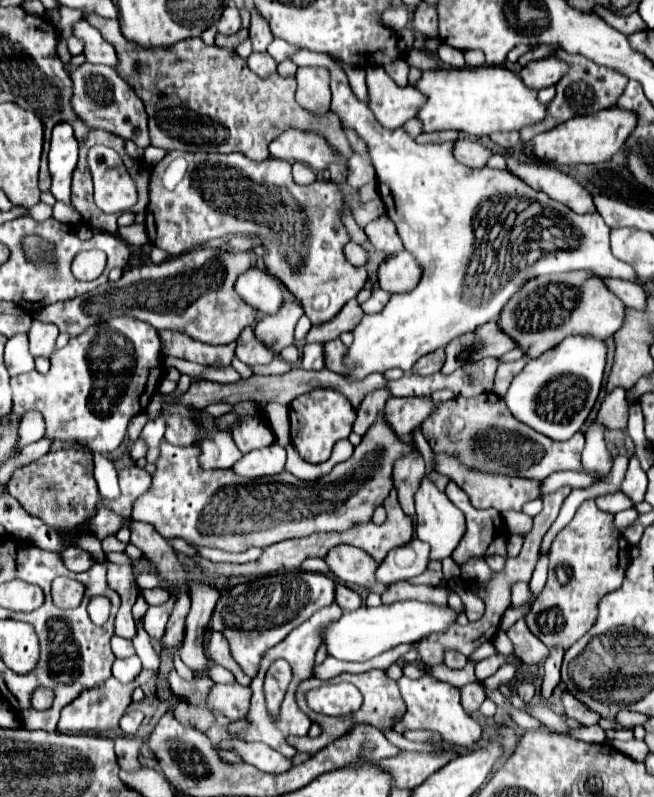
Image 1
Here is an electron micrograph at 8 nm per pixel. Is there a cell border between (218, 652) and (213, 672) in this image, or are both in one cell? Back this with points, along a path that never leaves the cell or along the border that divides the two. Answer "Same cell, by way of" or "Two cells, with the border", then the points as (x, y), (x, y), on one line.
Two cells, with the border (209, 663), (219, 665), (222, 666), (224, 669), (227, 669), (231, 674), (233, 674), (233, 676), (235, 677), (235, 681)

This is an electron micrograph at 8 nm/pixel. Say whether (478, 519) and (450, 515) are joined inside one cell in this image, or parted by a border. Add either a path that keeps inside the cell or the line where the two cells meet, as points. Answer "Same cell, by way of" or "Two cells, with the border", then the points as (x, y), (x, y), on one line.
Two cells, with the border (445, 493), (447, 498), (459, 510), (463, 511), (467, 527), (466, 534), (461, 538), (461, 542), (459, 542), (451, 557)

